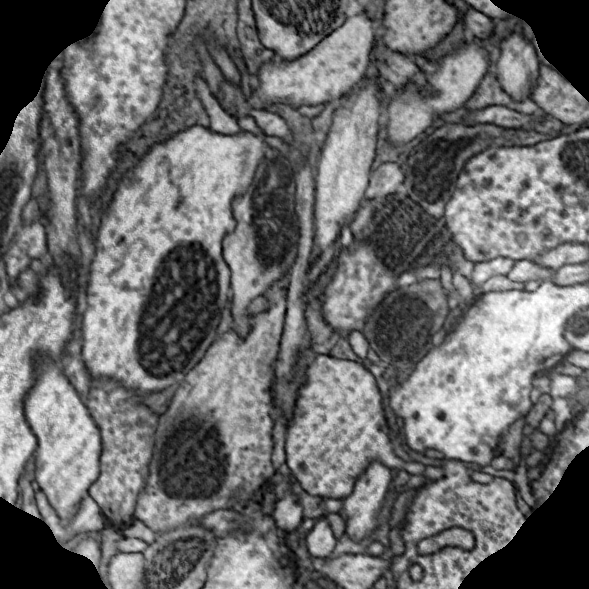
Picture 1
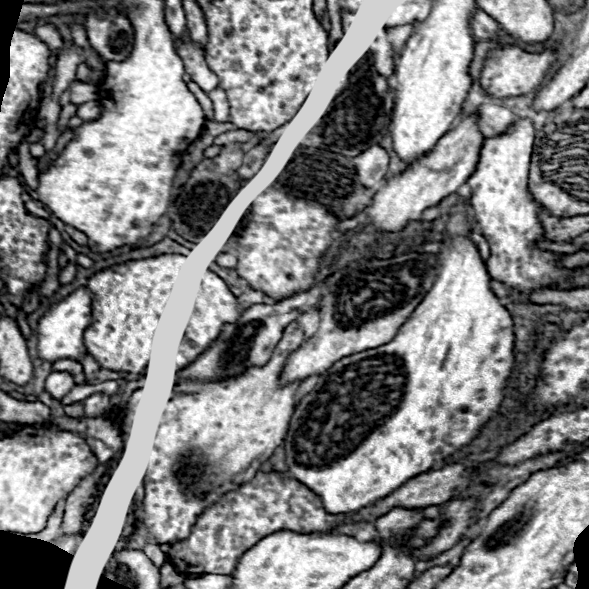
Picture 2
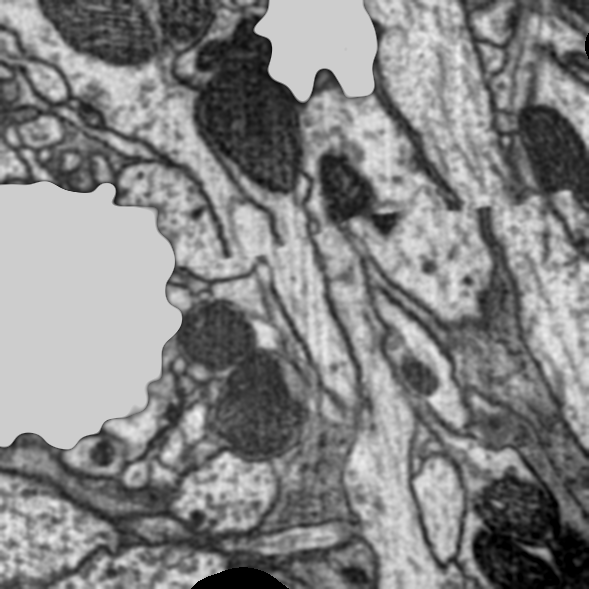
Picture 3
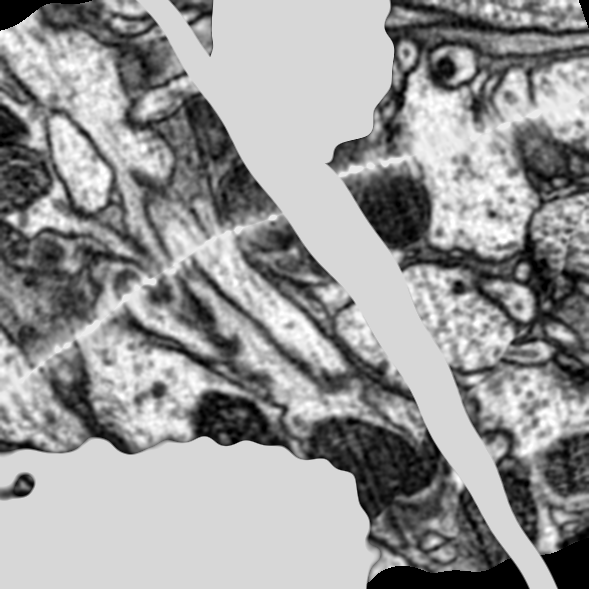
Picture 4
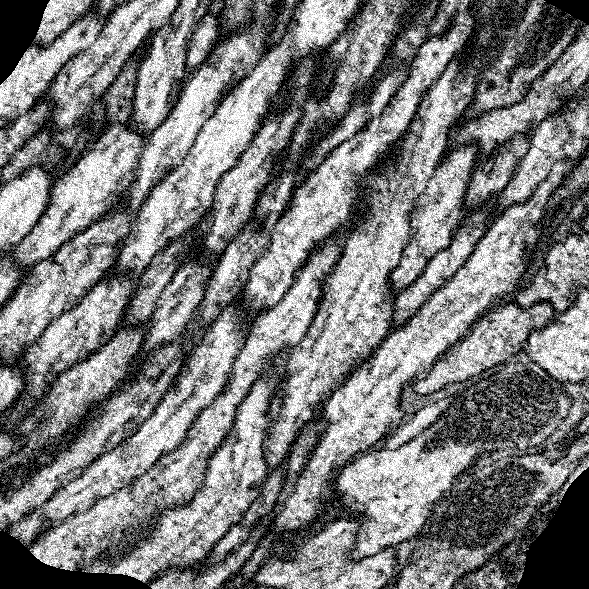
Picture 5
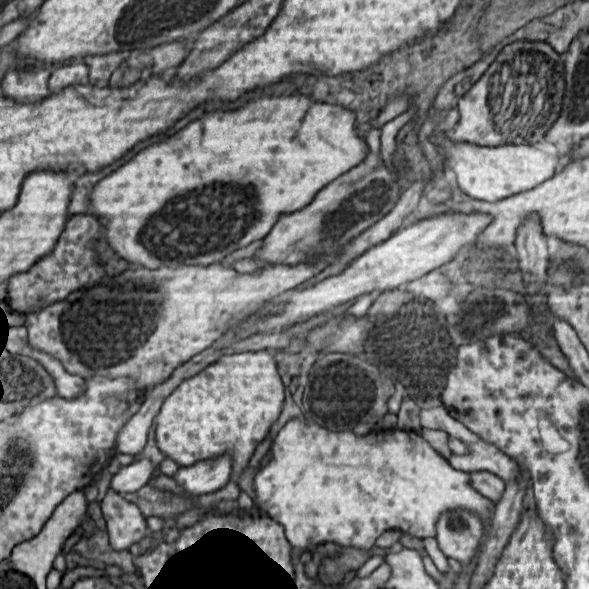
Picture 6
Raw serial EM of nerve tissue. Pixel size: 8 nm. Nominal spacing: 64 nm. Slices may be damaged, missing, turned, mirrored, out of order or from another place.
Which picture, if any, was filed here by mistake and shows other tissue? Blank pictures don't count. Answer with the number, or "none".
5

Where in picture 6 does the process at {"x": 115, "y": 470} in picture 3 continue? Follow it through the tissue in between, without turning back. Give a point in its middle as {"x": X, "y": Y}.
{"x": 459, "y": 533}

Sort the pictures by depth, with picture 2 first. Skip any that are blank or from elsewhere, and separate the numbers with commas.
2, 1, 6, 4, 3

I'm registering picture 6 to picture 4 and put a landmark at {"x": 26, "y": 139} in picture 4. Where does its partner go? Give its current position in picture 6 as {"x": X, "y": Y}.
{"x": 550, "y": 131}

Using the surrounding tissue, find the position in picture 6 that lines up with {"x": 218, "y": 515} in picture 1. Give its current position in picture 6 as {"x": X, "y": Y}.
{"x": 79, "y": 384}

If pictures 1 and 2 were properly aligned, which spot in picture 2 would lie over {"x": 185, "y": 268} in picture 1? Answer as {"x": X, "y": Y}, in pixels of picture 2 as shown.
{"x": 379, "y": 386}

